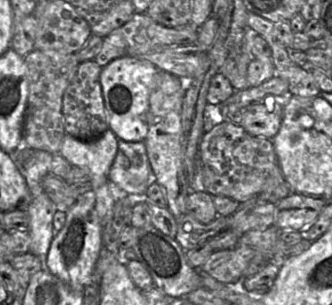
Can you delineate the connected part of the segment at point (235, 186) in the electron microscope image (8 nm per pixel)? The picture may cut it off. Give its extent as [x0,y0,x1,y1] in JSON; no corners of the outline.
[199,122,282,202]

